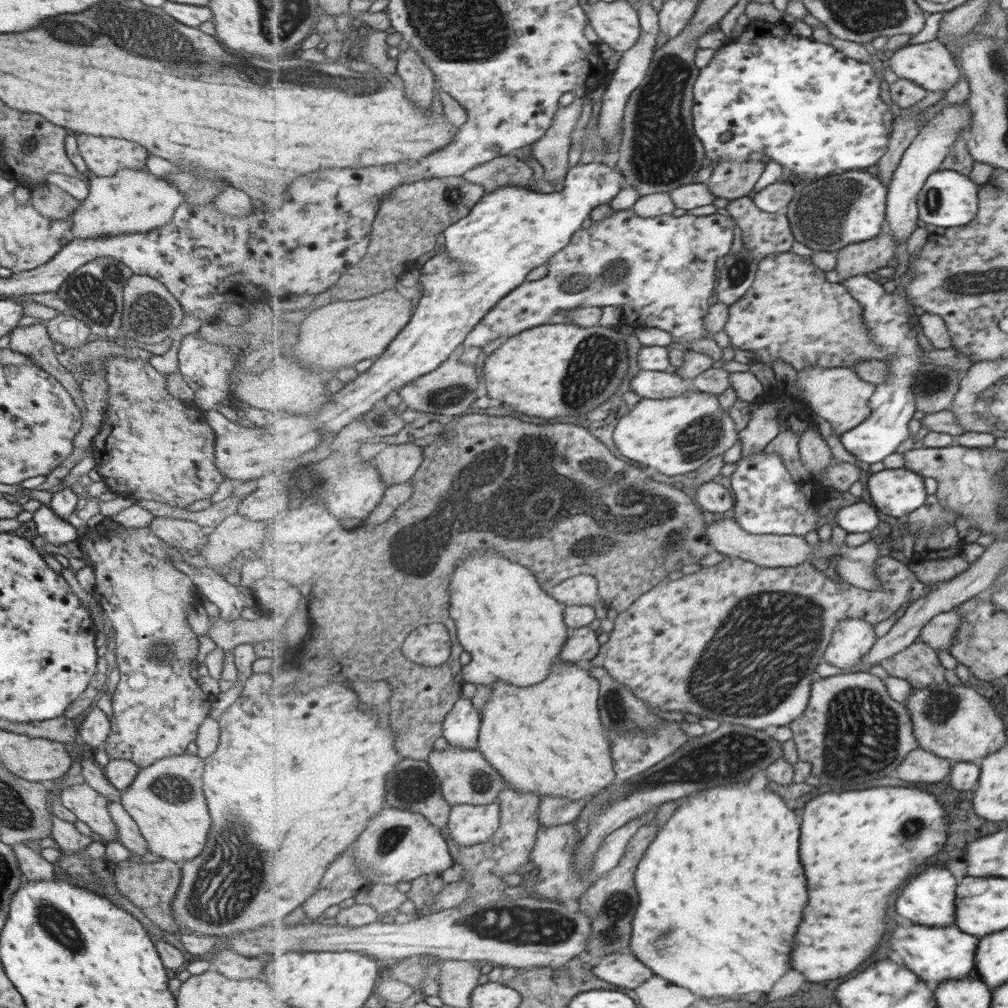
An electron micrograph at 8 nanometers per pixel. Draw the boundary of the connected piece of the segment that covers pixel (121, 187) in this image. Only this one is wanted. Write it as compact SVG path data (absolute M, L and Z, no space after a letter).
M120 168L110 177L89 177L87 197L69 214L71 236L67 238L93 240L99 236L148 232L171 222L176 208L182 203L183 193L175 188L174 183L156 177L148 170Z

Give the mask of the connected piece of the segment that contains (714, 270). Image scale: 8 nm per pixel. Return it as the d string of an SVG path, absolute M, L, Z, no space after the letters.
M628 209L623 211L613 211L611 217L603 220L593 222L588 230L579 230L575 233L574 239L571 243L559 251L557 255L550 258L547 263L549 268L549 275L543 280L535 280L533 282L526 281L521 287L517 287L511 291L505 298L502 298L498 304L489 311L477 326L470 332L470 335L466 338L462 347L479 347L487 346L493 341L497 341L500 338L511 338L523 330L529 330L529 328L537 328L539 325L549 324L550 320L559 314L559 310L573 310L574 308L581 308L587 306L593 306L595 308L611 308L611 305L615 305L615 308L622 309L622 322L625 325L633 328L638 327L653 327L662 328L671 332L674 341L687 346L688 343L701 338L713 337L709 330L706 330L706 314L711 310L711 304L715 304L716 294L715 289L719 285L720 270L727 261L727 252L731 252L731 246L735 244L735 225L736 222L731 217L723 216L723 214L712 214L710 216L681 216L675 218L671 215L655 216L651 218L643 218L637 216L635 210Z

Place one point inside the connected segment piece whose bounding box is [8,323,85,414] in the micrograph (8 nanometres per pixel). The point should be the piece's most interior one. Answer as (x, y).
(33, 341)

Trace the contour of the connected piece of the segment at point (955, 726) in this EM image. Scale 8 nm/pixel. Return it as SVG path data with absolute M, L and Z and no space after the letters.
M943 681L923 689L913 688L913 693L905 703L905 708L909 710L913 718L914 735L921 744L920 748L935 753L935 756L953 760L952 763L983 760L983 756L997 752L1005 744L1005 730L1003 730L1003 722L999 720L999 716L993 712L993 708L987 704L983 696L975 694L975 690L965 685L950 686L948 682Z

